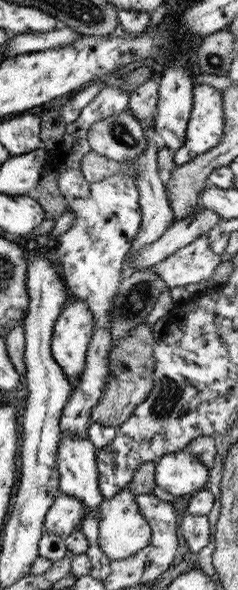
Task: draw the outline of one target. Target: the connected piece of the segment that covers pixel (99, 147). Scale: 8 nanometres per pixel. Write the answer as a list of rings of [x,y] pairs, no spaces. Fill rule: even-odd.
[[[124,111],[95,122],[86,139],[92,152],[117,162],[131,162],[148,146],[144,130],[138,118]]]

